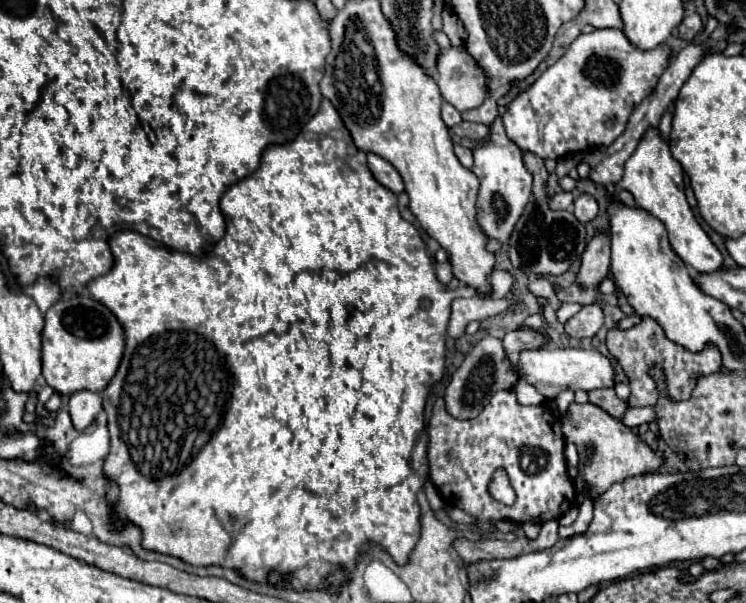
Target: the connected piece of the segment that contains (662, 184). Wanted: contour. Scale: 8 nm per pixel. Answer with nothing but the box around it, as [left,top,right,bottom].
[619,128,723,272]

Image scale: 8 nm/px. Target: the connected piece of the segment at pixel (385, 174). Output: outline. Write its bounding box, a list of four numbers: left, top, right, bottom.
[367,154,405,194]

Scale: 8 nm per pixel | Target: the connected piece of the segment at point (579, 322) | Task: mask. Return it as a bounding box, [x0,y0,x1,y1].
[565,304,603,338]

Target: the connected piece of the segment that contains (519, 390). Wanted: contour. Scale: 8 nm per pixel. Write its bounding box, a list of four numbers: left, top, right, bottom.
[513,382,547,406]

